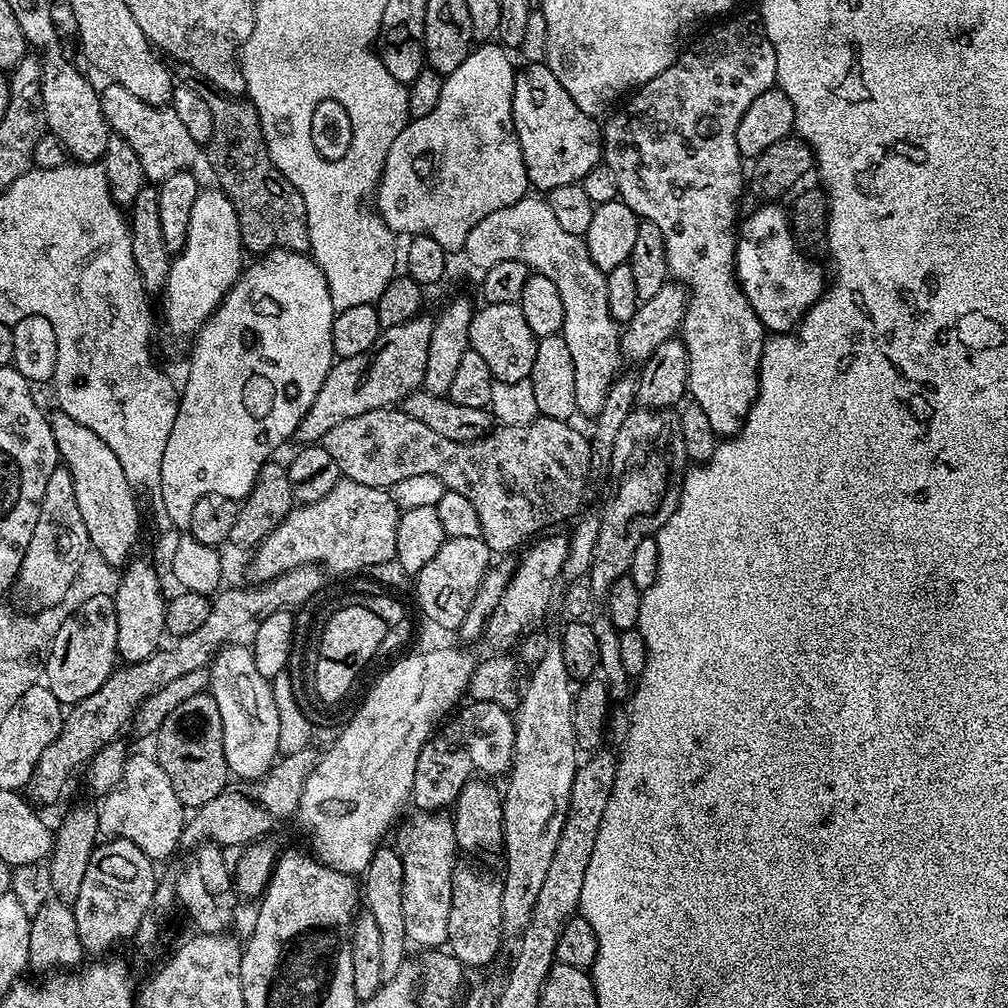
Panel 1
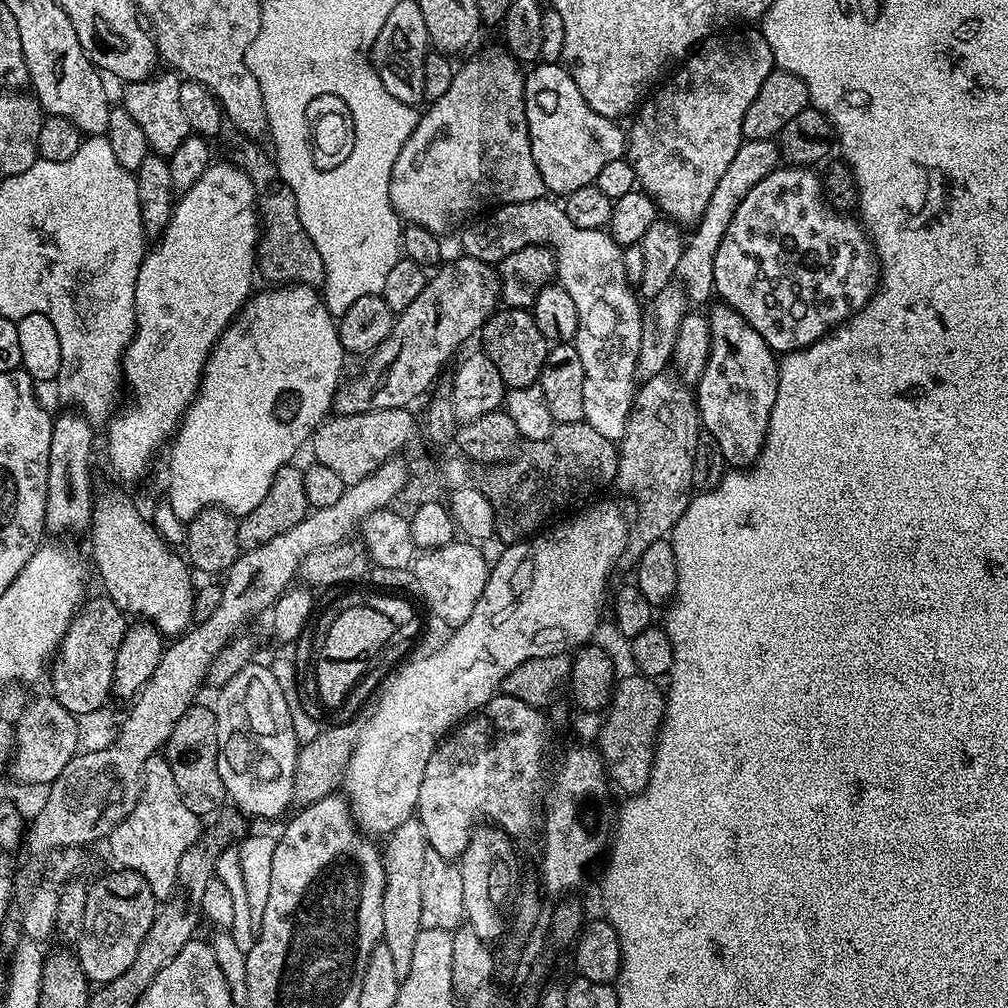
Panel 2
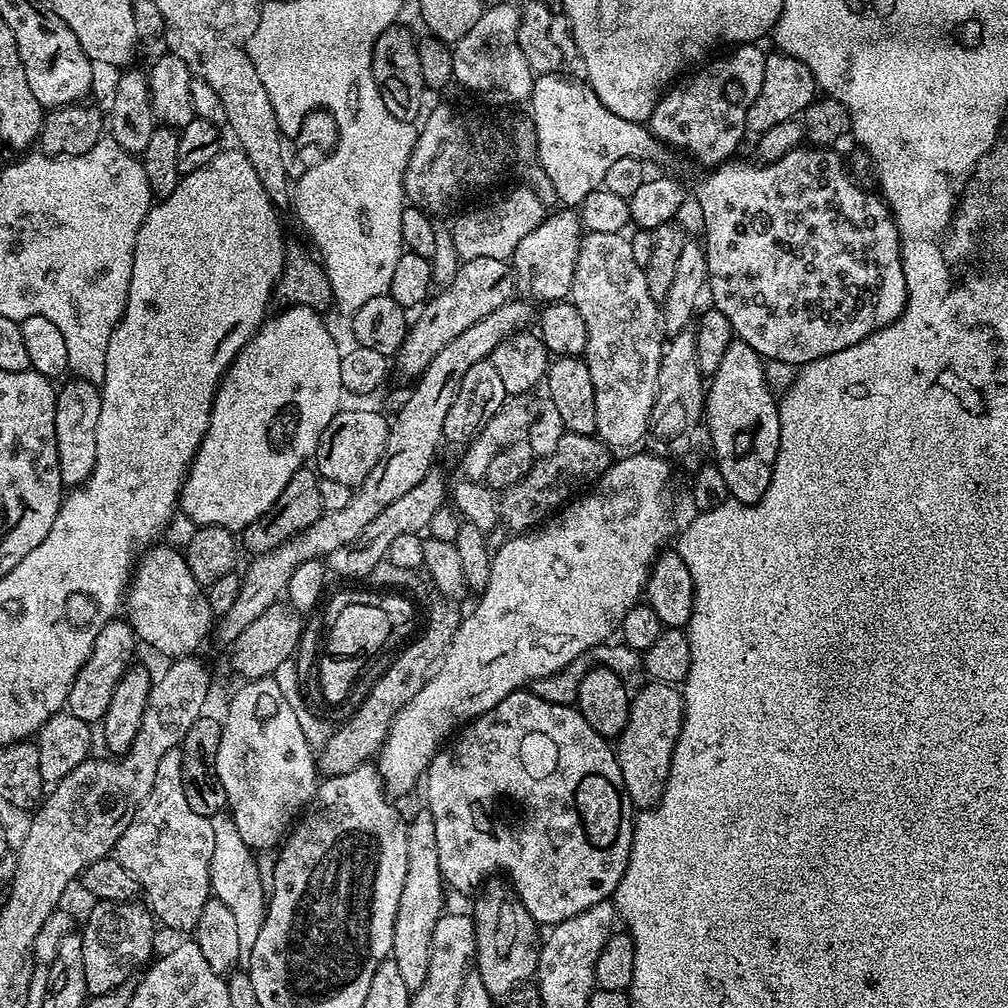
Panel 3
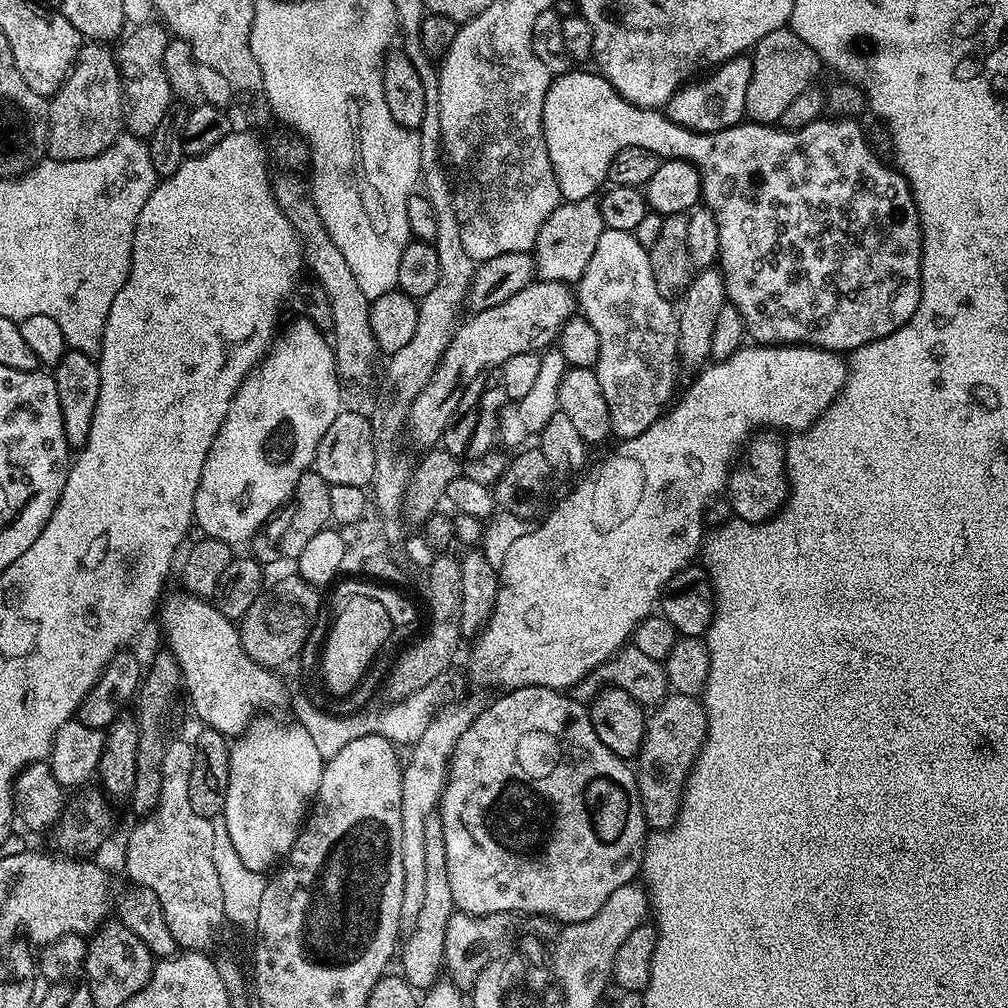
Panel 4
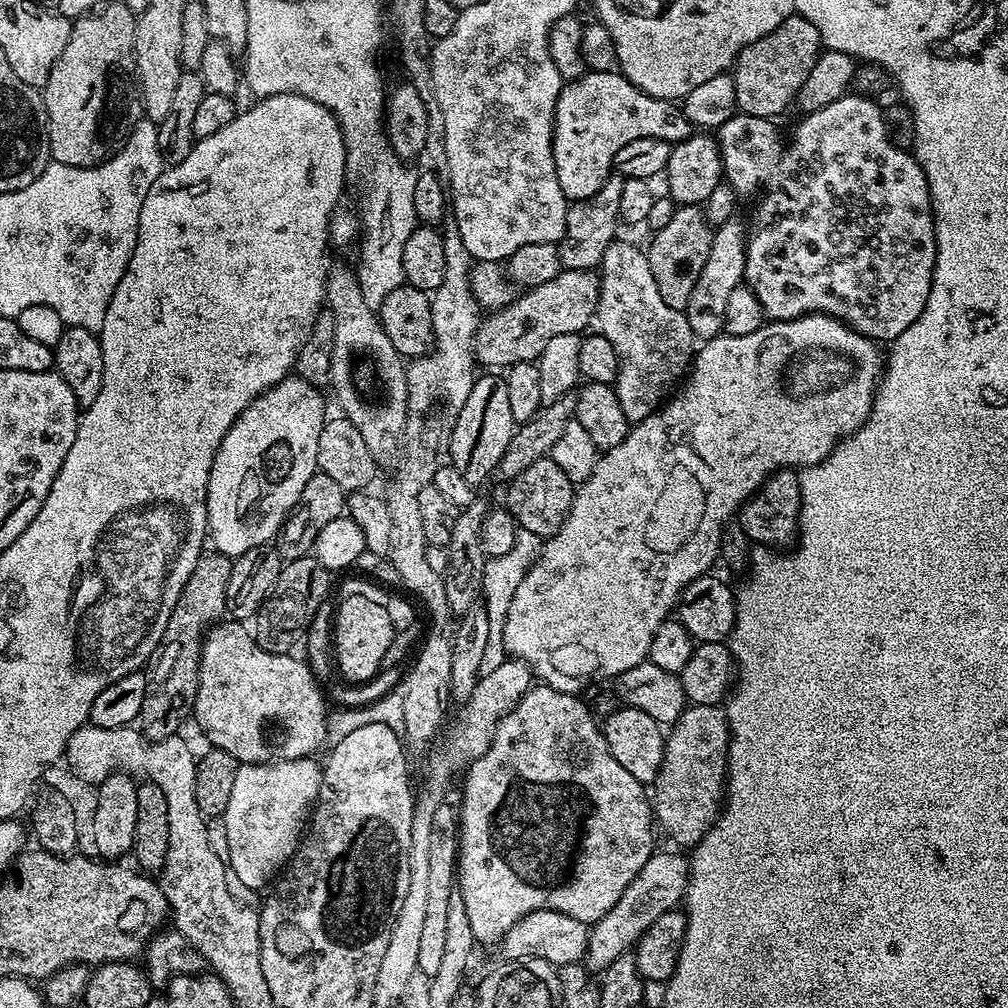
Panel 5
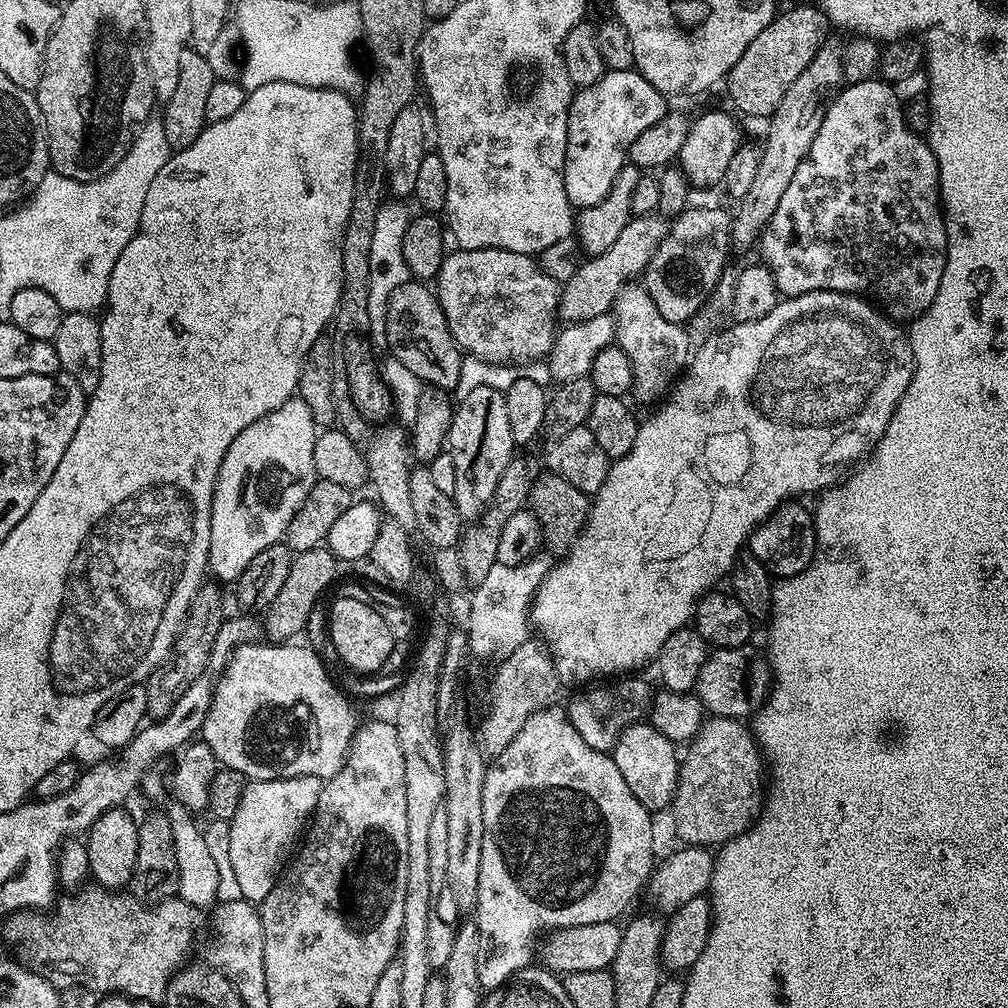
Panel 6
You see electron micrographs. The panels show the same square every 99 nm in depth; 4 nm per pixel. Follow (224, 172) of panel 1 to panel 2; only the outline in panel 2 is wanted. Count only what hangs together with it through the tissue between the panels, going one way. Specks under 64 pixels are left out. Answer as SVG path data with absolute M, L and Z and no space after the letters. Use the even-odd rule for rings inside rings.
M252 138L237 139L236 149L230 156L231 163L242 169L256 187L256 199L262 231L258 245L258 276L269 280L272 286L289 284L305 284L308 288L319 289L324 282L322 254L318 254L318 246L310 242L310 234L306 234L306 226L298 218L298 202L284 184L284 180L276 171L273 157L259 148Z

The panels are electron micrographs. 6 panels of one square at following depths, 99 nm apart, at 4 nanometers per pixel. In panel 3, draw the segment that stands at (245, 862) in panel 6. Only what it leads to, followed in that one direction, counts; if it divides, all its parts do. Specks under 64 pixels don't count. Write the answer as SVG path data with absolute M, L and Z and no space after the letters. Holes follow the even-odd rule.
M275 678L249 680L239 686L228 704L228 717L222 720L216 769L242 841L252 850L272 850L285 839L298 813L315 796L318 760Z

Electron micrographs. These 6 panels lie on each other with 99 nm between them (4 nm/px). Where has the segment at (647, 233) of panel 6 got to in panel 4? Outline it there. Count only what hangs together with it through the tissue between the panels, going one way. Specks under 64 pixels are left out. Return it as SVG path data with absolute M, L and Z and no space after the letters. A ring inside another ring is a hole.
M536 278L525 288L518 290L518 294L510 294L506 302L498 306L490 306L481 312L472 312L469 320L465 319L456 329L452 342L442 354L437 368L429 381L421 387L421 392L409 407L406 423L407 435L412 435L413 442L420 447L420 450L428 450L439 445L444 439L444 431L454 410L458 410L458 402L462 402L462 394L466 394L466 386L470 386L474 378L478 378L481 372L492 372L499 369L500 365L506 362L506 358L514 358L514 354L526 354L527 352L540 354L549 346L555 345L562 326L566 326L566 322L577 311L577 308L577 293L569 285L562 281L544 281Z

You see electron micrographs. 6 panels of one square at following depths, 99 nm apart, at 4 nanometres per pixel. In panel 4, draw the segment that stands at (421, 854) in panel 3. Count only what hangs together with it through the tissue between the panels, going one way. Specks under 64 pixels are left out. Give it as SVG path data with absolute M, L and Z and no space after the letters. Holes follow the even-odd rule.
M439 811L432 812L430 818L426 818L425 837L426 894L422 897L422 910L418 910L418 922L414 922L398 952L399 971L404 981L417 990L427 990L442 980L446 926L450 926L450 918L456 908L454 894L450 894L450 874L446 874L446 838L442 834Z

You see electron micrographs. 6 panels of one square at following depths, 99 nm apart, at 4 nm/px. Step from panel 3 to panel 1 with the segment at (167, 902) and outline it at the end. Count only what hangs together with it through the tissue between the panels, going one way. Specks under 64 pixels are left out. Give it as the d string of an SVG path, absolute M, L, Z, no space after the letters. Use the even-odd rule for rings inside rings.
M129 755L120 783L101 800L104 801L98 804L98 826L105 837L134 842L154 862L161 862L181 847L186 809L155 755Z

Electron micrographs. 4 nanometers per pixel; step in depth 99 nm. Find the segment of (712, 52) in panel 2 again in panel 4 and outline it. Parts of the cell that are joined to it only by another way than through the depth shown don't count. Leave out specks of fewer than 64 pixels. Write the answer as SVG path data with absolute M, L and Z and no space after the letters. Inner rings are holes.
M747 55L733 56L731 60L713 67L703 78L693 79L681 86L668 100L666 115L675 124L695 132L717 132L741 123L745 119L746 86L750 86L751 73L752 61Z

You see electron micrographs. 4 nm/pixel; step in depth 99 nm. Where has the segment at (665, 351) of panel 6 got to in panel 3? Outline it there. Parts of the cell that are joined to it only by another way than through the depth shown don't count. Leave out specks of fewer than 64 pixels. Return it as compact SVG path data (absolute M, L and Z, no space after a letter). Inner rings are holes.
M589 232L581 239L580 253L577 256L577 269L574 270L572 290L570 293L570 303L576 307L578 314L582 314L582 322L586 322L586 338L588 341L586 342L586 350L584 351L583 359L588 361L590 382L594 382L594 406L598 410L595 435L603 440L604 443L608 445L609 449L635 449L637 445L639 445L636 443L638 443L643 436L645 439L650 432L652 407L654 406L656 387L658 386L658 366L660 365L660 359L664 353L665 341L663 339L660 340L660 336L662 337L661 309L658 307L658 302L650 294L650 286L646 286L644 265L634 262L634 250L630 250L630 239L627 235L618 232Z

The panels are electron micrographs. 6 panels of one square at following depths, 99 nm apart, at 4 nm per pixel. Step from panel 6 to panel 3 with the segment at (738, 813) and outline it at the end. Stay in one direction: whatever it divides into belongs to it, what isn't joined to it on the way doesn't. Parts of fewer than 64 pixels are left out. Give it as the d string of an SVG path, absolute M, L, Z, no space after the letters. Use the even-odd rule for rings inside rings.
M648 682L640 693L631 697L628 706L628 721L619 736L614 740L614 751L618 758L618 766L622 770L622 782L626 782L626 790L632 799L632 807L636 810L647 810L656 805L664 793L664 783L670 774L670 762L674 754L674 746L678 742L678 734L684 721L684 698L679 687Z

